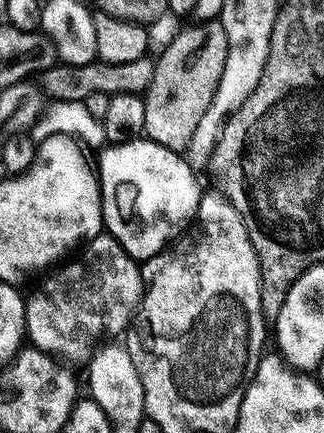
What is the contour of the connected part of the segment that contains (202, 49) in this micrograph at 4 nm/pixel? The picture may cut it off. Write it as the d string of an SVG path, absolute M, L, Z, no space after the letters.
M221 19L203 20L194 22L191 28L178 32L170 40L170 45L154 60L154 73L152 82L146 88L144 99L144 126L145 135L155 140L160 146L182 154L185 153L192 134L196 133L196 126L204 110L212 102L212 94L216 94L216 86L220 82L220 74L224 74L224 58L228 50L228 34L224 34Z

